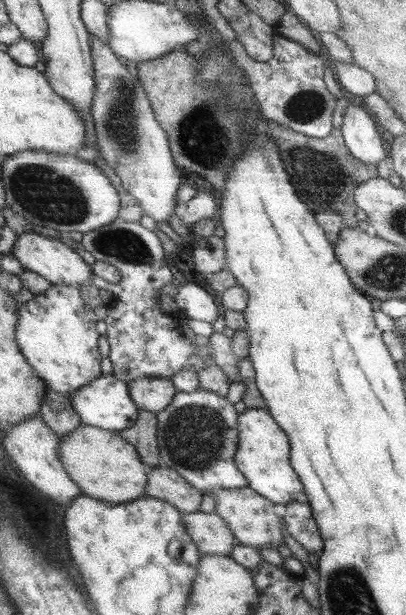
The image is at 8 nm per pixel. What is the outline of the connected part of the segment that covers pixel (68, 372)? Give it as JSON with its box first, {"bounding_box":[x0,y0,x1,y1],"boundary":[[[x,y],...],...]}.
{"bounding_box":[16,284,102,397],"boundary":[[[53,284],[45,293],[36,294],[20,305],[16,327],[23,355],[45,380],[48,389],[69,397],[102,374],[101,335],[97,331],[99,317],[85,300],[80,287]]]}

